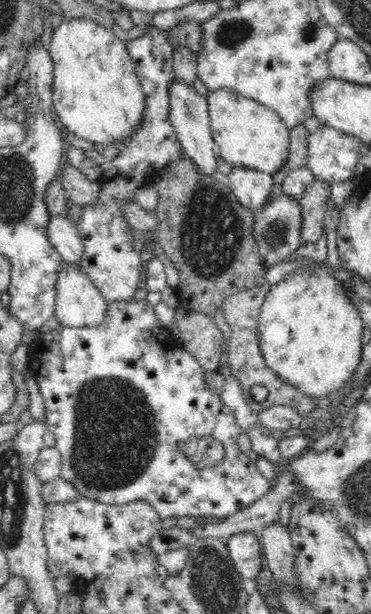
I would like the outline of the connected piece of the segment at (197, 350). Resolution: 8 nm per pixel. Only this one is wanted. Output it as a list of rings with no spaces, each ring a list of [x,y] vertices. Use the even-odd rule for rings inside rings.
[[[189,312],[188,315],[175,316],[178,333],[177,341],[182,342],[182,349],[193,355],[204,371],[214,371],[220,365],[222,345],[226,336],[218,329],[207,314]]]

